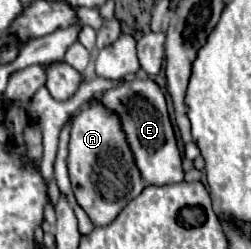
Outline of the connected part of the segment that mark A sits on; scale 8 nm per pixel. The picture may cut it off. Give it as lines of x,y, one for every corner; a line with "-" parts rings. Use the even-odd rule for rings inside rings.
94,100
74,118
68,152
68,174
74,196
94,226
110,224
146,186
140,170
136,168
132,150
128,148
128,138
124,136
120,116
116,116
116,112
112,112
100,100

